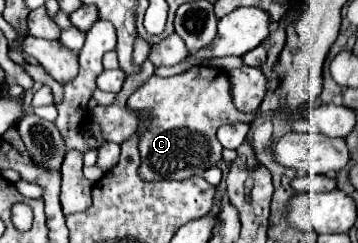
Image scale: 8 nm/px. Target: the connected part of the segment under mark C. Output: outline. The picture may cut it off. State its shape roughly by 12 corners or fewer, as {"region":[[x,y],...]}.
{"region":[[227,73],[153,75],[127,99],[151,117],[139,175],[181,181],[221,159],[233,105]]}

